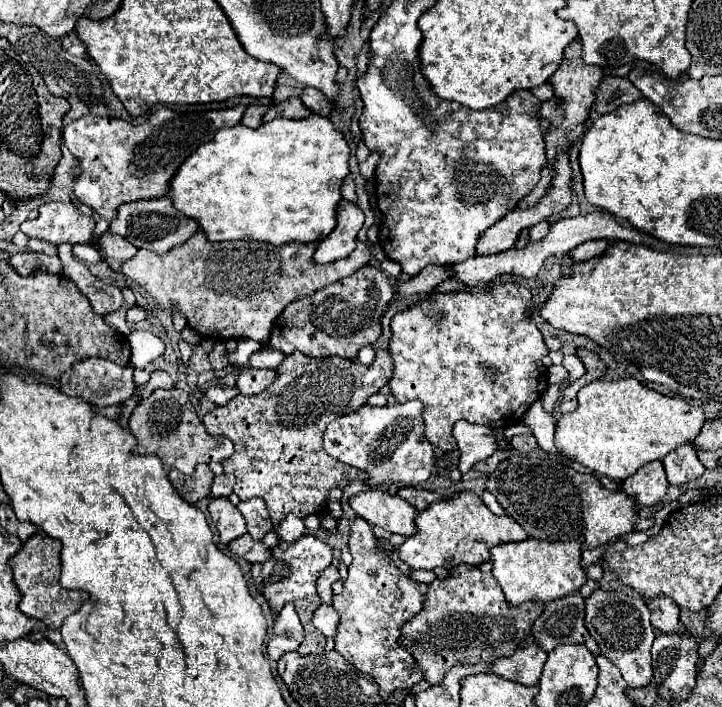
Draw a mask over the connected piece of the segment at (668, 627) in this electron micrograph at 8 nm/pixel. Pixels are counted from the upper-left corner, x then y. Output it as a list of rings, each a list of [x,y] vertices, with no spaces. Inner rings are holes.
[[[661,596],[657,600],[649,600],[649,610],[651,610],[651,624],[661,630],[663,634],[677,634],[683,630],[683,622],[679,620],[679,606],[667,598]]]

